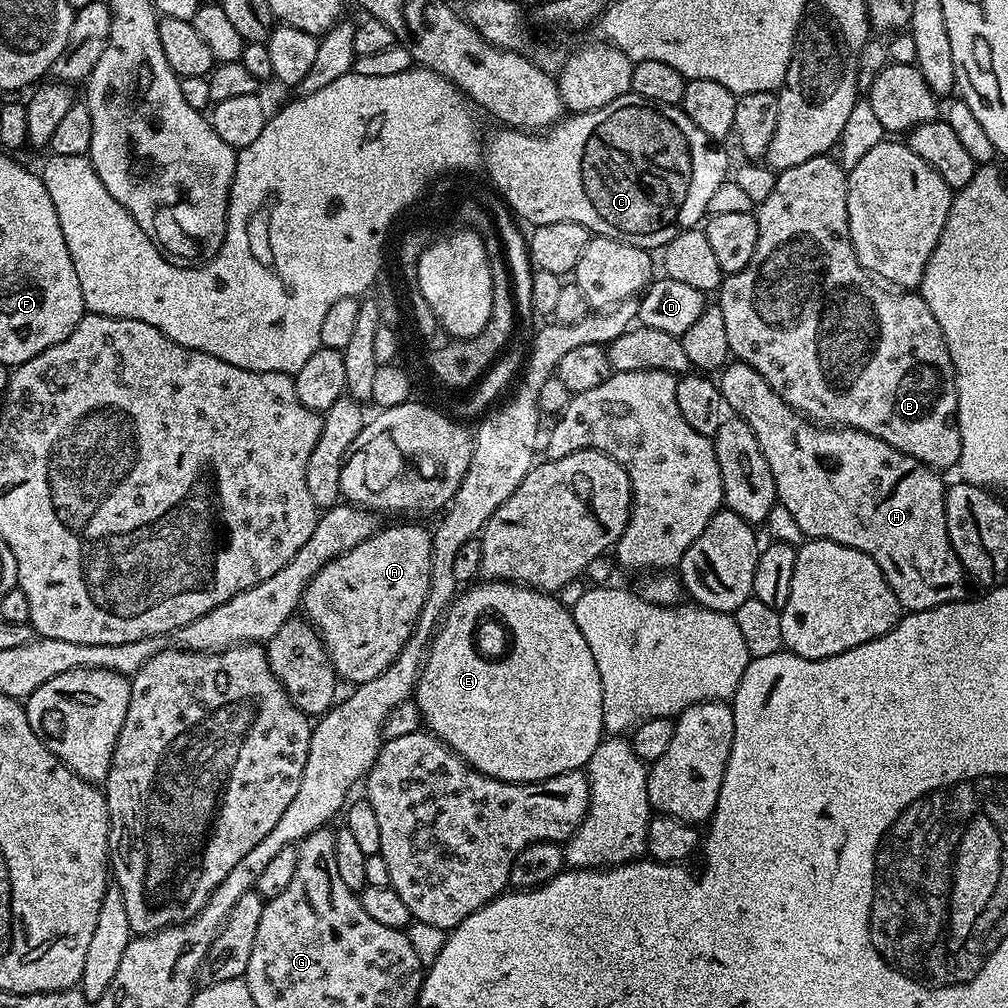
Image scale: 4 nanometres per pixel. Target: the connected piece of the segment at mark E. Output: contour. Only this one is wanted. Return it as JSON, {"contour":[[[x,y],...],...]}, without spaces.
{"contour":[[[485,579],[465,588],[468,589],[465,592],[463,589],[444,613],[444,618],[440,621],[435,636],[432,637],[428,657],[416,683],[414,701],[420,709],[427,731],[456,751],[464,759],[467,767],[495,780],[505,780],[511,784],[533,784],[539,780],[554,778],[563,772],[583,769],[605,735],[602,710],[604,691],[598,678],[598,666],[594,666],[594,654],[590,654],[590,646],[586,646],[586,638],[582,638],[582,630],[578,630],[578,622],[574,622],[571,611],[564,608],[555,595],[542,592],[538,588],[529,588],[526,584]]]}

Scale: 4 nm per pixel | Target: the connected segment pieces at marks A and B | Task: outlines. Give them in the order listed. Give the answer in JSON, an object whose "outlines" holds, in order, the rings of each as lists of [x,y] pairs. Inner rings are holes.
{"outlines":[[[[396,524],[393,528],[381,527],[370,538],[366,538],[366,542],[354,546],[352,550],[338,558],[328,560],[326,566],[322,566],[322,570],[318,570],[318,574],[314,574],[314,578],[304,591],[302,612],[308,623],[320,633],[320,639],[324,642],[324,649],[328,651],[330,662],[341,681],[349,680],[349,685],[352,686],[370,682],[370,678],[378,678],[378,674],[382,674],[386,670],[386,666],[390,666],[390,662],[394,662],[394,658],[398,658],[402,646],[408,641],[410,634],[414,630],[416,619],[422,610],[422,602],[426,602],[426,590],[430,586],[431,553],[432,534],[427,527],[424,529],[420,524]]],[[[825,154],[818,158],[810,158],[810,162],[802,162],[798,166],[783,169],[774,182],[774,194],[766,198],[754,212],[758,222],[758,246],[754,250],[754,258],[750,258],[741,272],[725,275],[723,281],[728,284],[740,284],[740,292],[748,292],[748,296],[756,296],[756,366],[758,374],[766,378],[766,382],[795,412],[807,416],[809,420],[825,426],[847,426],[863,432],[874,434],[874,438],[882,438],[890,442],[898,450],[918,458],[930,468],[945,470],[955,469],[960,463],[960,427],[956,421],[956,371],[948,353],[948,347],[942,334],[942,326],[938,326],[938,318],[930,314],[930,306],[912,290],[893,290],[881,286],[858,262],[856,251],[848,229],[848,173],[840,165],[839,159]],[[764,324],[780,324],[780,332],[764,332]]]]}

